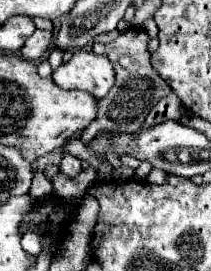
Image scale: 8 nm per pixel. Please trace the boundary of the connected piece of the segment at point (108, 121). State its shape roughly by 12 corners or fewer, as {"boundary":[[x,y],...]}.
{"boundary":[[141,27],[93,43],[119,73],[99,99],[99,129],[135,133],[171,87],[149,63]]}

